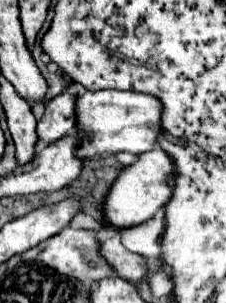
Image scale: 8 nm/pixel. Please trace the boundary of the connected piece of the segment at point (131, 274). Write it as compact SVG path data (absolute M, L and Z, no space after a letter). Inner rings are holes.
M115 235L111 239L105 239L101 245L99 245L99 255L111 265L111 269L123 277L125 281L131 281L131 283L139 283L145 273L147 273L147 265L145 265L145 259L141 255L135 255L131 251L127 251L123 245L121 245L121 237Z

